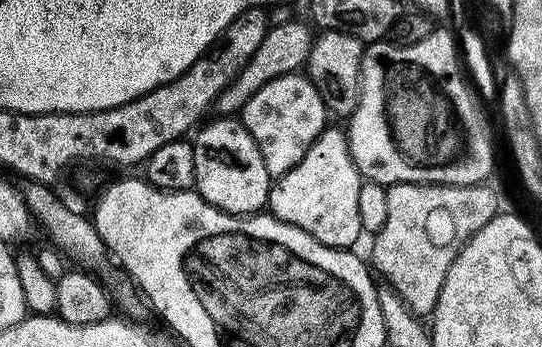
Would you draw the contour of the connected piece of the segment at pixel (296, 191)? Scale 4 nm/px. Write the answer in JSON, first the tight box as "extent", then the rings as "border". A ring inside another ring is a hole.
{"extent":[267,125,363,249],"border":[[[329,125],[315,145],[307,149],[307,157],[270,186],[267,211],[279,221],[303,229],[323,245],[349,249],[363,235],[359,215],[362,184],[361,174],[351,158],[348,134]]]}

